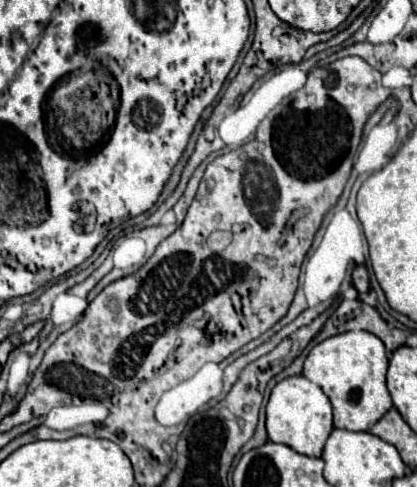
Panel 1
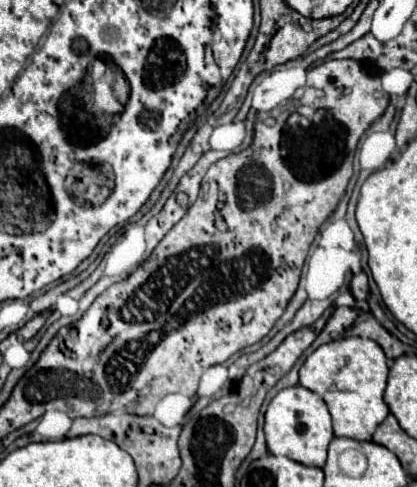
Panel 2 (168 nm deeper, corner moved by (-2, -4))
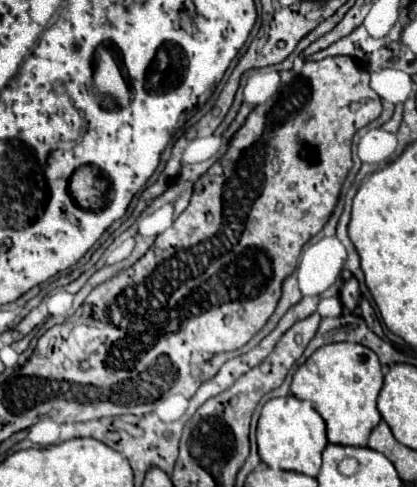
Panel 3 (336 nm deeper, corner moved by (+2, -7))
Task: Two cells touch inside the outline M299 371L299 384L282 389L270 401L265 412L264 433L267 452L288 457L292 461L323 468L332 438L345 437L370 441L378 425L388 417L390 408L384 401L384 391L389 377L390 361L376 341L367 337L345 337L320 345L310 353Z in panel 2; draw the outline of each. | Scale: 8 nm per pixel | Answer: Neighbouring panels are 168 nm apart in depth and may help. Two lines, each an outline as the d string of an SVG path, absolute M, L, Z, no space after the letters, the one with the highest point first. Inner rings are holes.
M345 337L320 345L316 351L305 358L306 360L299 369L299 385L302 385L305 389L310 389L324 400L324 403L328 406L328 412L330 412L334 436L358 441L373 439L378 425L390 414L390 408L384 401L390 361L387 360L380 345L367 337Z
M299 384L280 390L273 398L265 412L267 452L288 457L302 465L323 468L329 443L334 437L330 412L324 400Z

